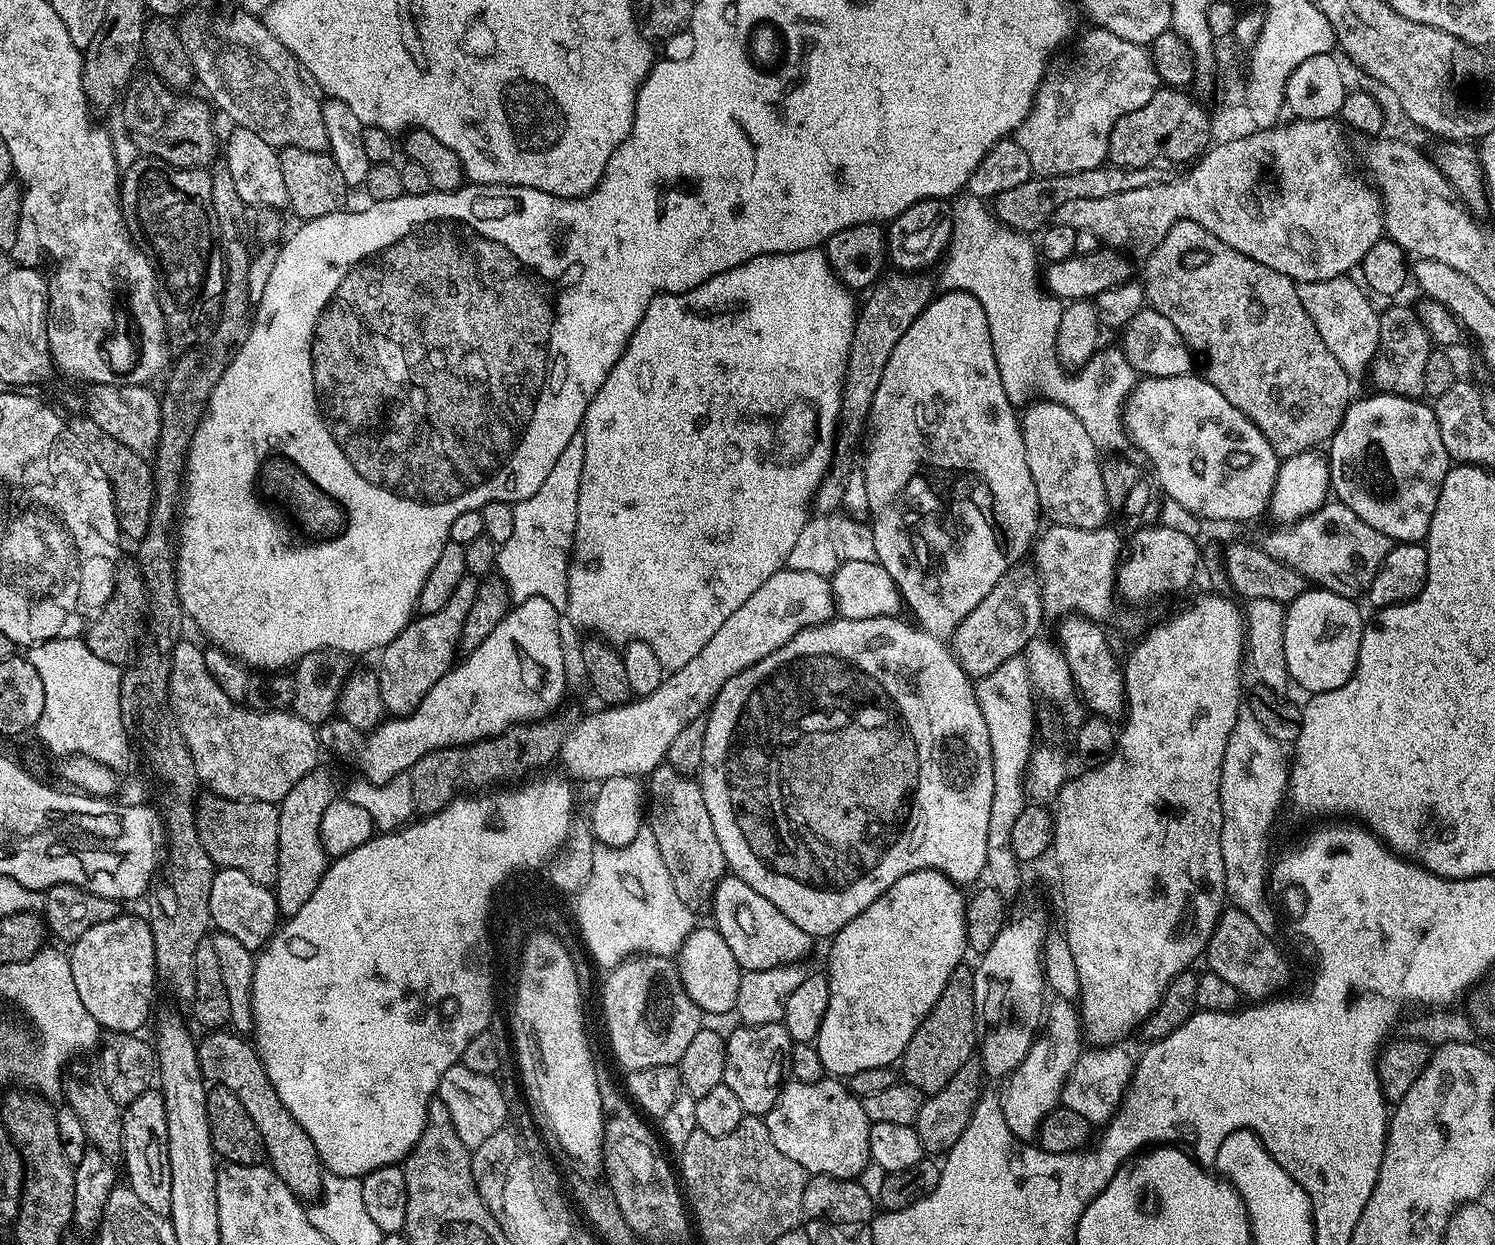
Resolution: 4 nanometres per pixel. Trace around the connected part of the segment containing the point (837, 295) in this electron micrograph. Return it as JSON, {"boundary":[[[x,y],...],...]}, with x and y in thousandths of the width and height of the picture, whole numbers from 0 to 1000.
{"boundary":[[[540,199],[533,202],[521,202],[514,206],[506,206],[502,210],[496,210],[496,214],[491,214],[483,220],[475,222],[470,230],[467,230],[461,235],[445,235],[438,238],[432,246],[432,252],[429,252],[429,259],[424,265],[424,268],[420,273],[420,277],[417,284],[415,285],[414,291],[407,298],[407,303],[400,313],[400,316],[395,323],[395,326],[391,333],[389,341],[389,349],[391,352],[391,367],[389,368],[389,387],[387,390],[387,416],[385,417],[385,427],[383,430],[381,438],[381,449],[380,451],[380,484],[379,492],[380,498],[383,501],[386,501],[388,504],[391,504],[393,509],[401,508],[403,513],[410,519],[417,519],[421,514],[429,514],[440,525],[440,532],[445,538],[452,538],[459,535],[464,525],[480,509],[480,505],[483,504],[483,500],[512,467],[518,460],[522,459],[526,454],[528,443],[531,441],[531,437],[534,435],[534,431],[542,417],[542,409],[544,407],[546,395],[548,393],[548,389],[551,386],[554,376],[557,373],[557,359],[561,357],[561,341],[562,341],[562,321],[565,319],[565,301],[567,296],[567,285],[569,284],[569,275],[571,268],[573,255],[574,253],[574,241],[569,234],[565,231],[565,227],[559,222],[558,217],[555,214],[554,206],[548,199]]]}

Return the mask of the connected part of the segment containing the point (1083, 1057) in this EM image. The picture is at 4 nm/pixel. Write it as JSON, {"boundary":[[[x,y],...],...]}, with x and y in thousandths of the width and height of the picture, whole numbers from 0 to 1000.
{"boundary":[[[755,834],[748,839],[733,840],[730,843],[723,844],[710,872],[709,887],[718,892],[718,895],[724,895],[724,898],[726,898],[730,904],[740,903],[748,892],[763,853],[763,848],[765,846],[766,839],[759,839],[759,836],[759,835]]]}

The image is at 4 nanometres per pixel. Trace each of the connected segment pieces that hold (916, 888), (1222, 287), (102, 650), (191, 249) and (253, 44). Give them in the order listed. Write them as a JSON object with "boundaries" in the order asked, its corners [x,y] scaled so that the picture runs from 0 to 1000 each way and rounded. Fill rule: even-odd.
{"boundaries":[[[[617,697],[613,700],[609,700],[601,705],[601,708],[598,708],[598,712],[595,712],[595,715],[593,715],[593,718],[590,718],[585,724],[582,724],[582,728],[579,728],[579,731],[577,731],[577,734],[574,734],[574,737],[569,739],[563,749],[560,749],[559,752],[556,753],[557,765],[554,768],[555,774],[554,778],[553,777],[553,783],[555,789],[555,808],[553,808],[553,818],[550,818],[550,824],[544,836],[547,843],[547,850],[550,850],[550,856],[555,865],[569,866],[571,863],[574,863],[575,858],[597,856],[599,855],[599,851],[600,854],[604,849],[609,834],[611,834],[611,827],[614,827],[614,824],[619,818],[619,814],[622,814],[625,805],[627,805],[627,798],[630,798],[630,795],[633,795],[633,789],[635,786],[635,782],[638,782],[639,777],[645,770],[645,765],[648,764],[646,744],[645,743],[646,720],[645,717],[642,716],[644,716],[635,704],[630,703],[625,697]]],[[[795,177],[784,182],[765,212],[767,243],[785,259],[785,265],[791,268],[795,282],[801,287],[805,304],[817,316],[823,326],[831,329],[844,345],[854,366],[865,366],[890,354],[905,320],[906,307],[898,297],[898,291],[890,284],[887,275],[884,275],[884,268],[876,259],[876,252],[871,249],[867,226],[855,220],[855,217],[849,217],[849,214],[844,214],[844,210],[839,210],[839,207],[833,207],[833,204],[828,204],[820,194],[812,191],[809,185]]],[[[84,449],[78,460],[78,472],[75,480],[58,505],[58,516],[60,525],[66,525],[66,529],[78,535],[85,534],[90,528],[91,521],[97,510],[98,490],[99,475],[94,456],[90,449]]],[[[94,124],[90,130],[90,133],[82,136],[80,146],[80,168],[83,173],[83,181],[86,183],[86,187],[88,189],[88,194],[91,195],[92,199],[98,204],[98,207],[102,211],[104,217],[104,235],[106,243],[108,247],[110,259],[112,263],[113,274],[118,273],[122,278],[130,278],[136,272],[138,267],[144,261],[144,255],[147,253],[147,238],[150,235],[150,208],[147,200],[147,188],[144,186],[144,173],[143,172],[143,159],[142,158],[142,142],[141,137],[135,135],[120,135],[114,133],[108,130],[104,125]]],[[[158,8],[156,13],[134,9],[124,9],[120,14],[119,25],[130,63],[139,73],[138,80],[146,89],[148,87],[156,100],[170,104],[175,114],[181,114],[185,120],[217,121],[219,112],[215,81],[209,78],[209,71],[205,67],[201,52],[181,27],[176,15],[163,8]]]]}

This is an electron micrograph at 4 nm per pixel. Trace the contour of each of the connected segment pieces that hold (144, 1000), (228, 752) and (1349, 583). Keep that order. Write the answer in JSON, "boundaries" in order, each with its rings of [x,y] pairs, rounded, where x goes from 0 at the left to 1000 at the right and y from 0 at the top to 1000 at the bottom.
{"boundaries":[[[[78,734],[74,741],[60,744],[60,747],[58,747],[58,750],[55,750],[55,753],[52,753],[50,758],[47,759],[45,772],[47,782],[49,782],[49,792],[52,795],[52,802],[55,802],[55,808],[58,808],[60,814],[63,814],[68,827],[89,831],[94,828],[94,825],[98,821],[99,815],[102,813],[102,799],[106,797],[103,750],[96,735]]],[[[126,512],[120,513],[115,523],[112,545],[114,564],[122,586],[122,593],[124,593],[127,609],[130,609],[132,627],[136,632],[137,630],[140,637],[155,643],[175,643],[187,647],[191,641],[191,638],[194,638],[194,635],[197,635],[197,631],[199,631],[199,628],[212,616],[213,610],[211,610],[215,605],[212,586],[195,571],[171,572],[169,569],[153,561],[151,554],[146,551],[146,548],[138,537],[136,523],[136,520],[128,517]]],[[[887,403],[880,411],[870,418],[865,418],[861,422],[854,425],[844,435],[845,443],[872,463],[876,470],[886,472],[896,479],[907,480],[914,476],[916,467],[924,455],[927,445],[930,445],[932,435],[914,422],[903,406],[896,403]]]]}

